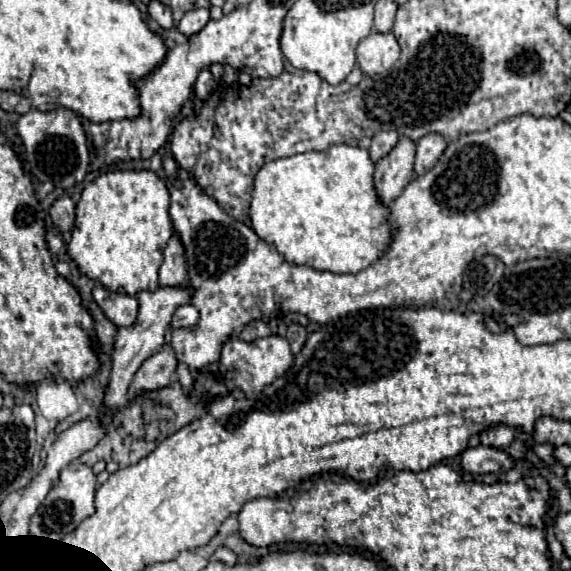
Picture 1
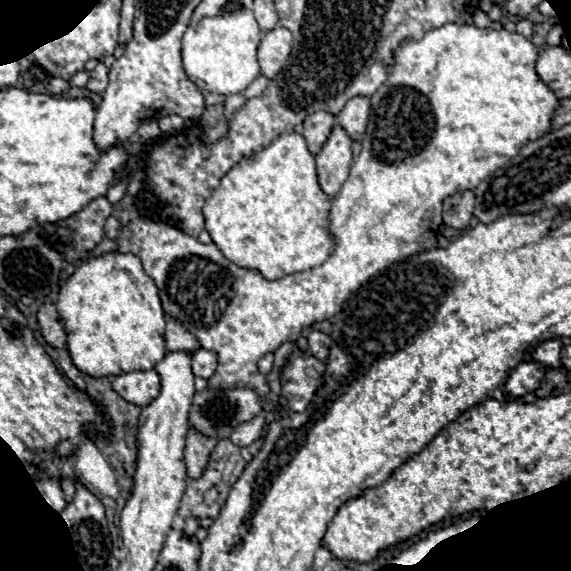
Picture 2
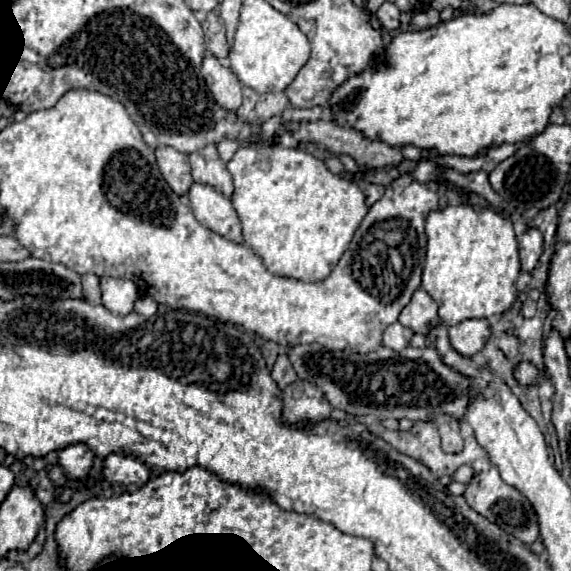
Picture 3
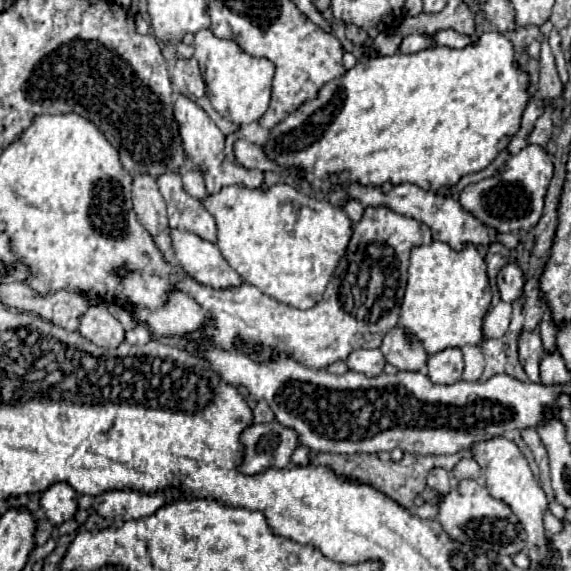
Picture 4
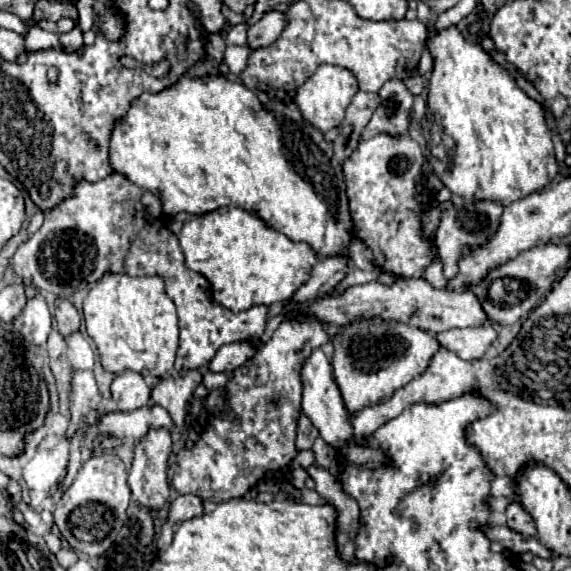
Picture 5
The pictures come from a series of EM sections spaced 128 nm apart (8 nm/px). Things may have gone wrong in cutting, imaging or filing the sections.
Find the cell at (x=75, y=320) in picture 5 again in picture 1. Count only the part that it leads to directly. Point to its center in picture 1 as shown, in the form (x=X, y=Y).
(x=63, y=214)

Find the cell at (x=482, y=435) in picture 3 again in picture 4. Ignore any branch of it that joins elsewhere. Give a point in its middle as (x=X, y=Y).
(x=508, y=479)

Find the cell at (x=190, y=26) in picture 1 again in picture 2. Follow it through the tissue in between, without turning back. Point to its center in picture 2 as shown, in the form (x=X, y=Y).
(x=99, y=77)

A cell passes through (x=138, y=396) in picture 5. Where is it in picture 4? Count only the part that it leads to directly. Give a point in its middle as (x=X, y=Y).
(x=444, y=368)

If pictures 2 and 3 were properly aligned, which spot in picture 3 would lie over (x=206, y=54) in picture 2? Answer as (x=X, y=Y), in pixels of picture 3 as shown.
(x=284, y=46)

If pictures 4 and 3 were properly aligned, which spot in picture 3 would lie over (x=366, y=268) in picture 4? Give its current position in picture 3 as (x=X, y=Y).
(x=388, y=243)

